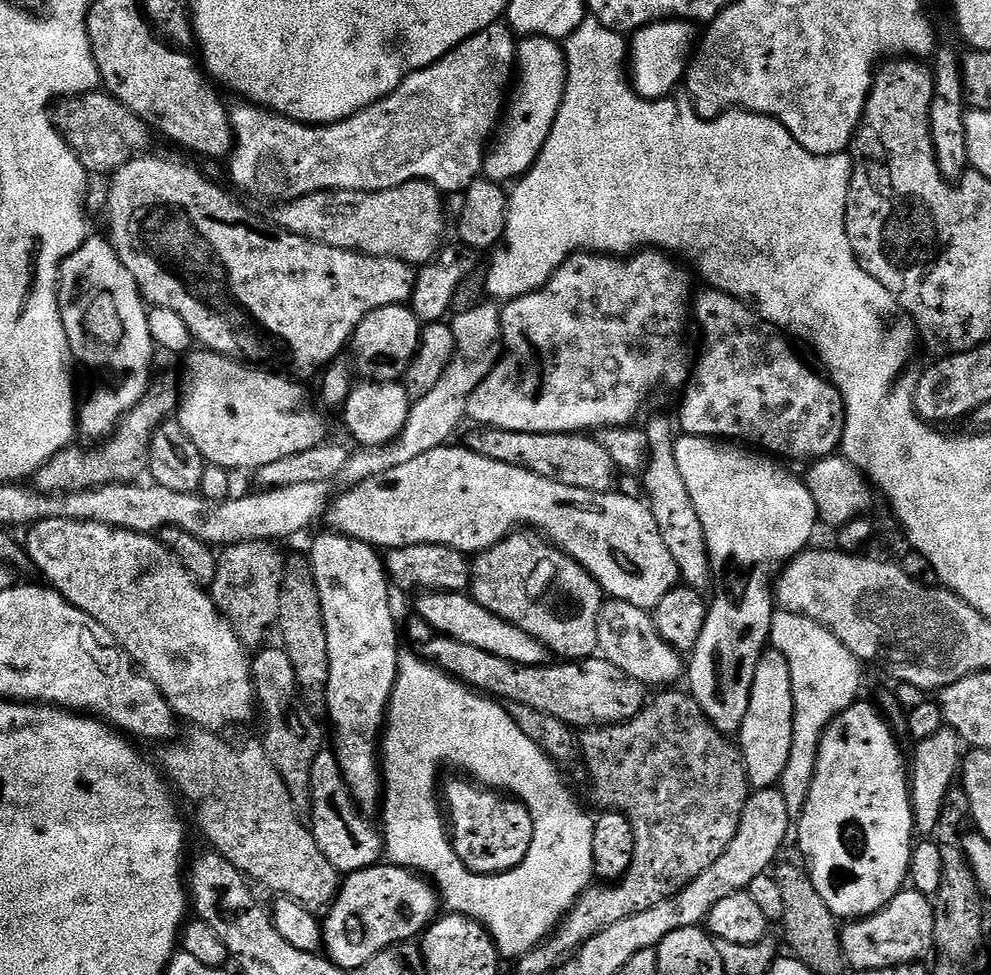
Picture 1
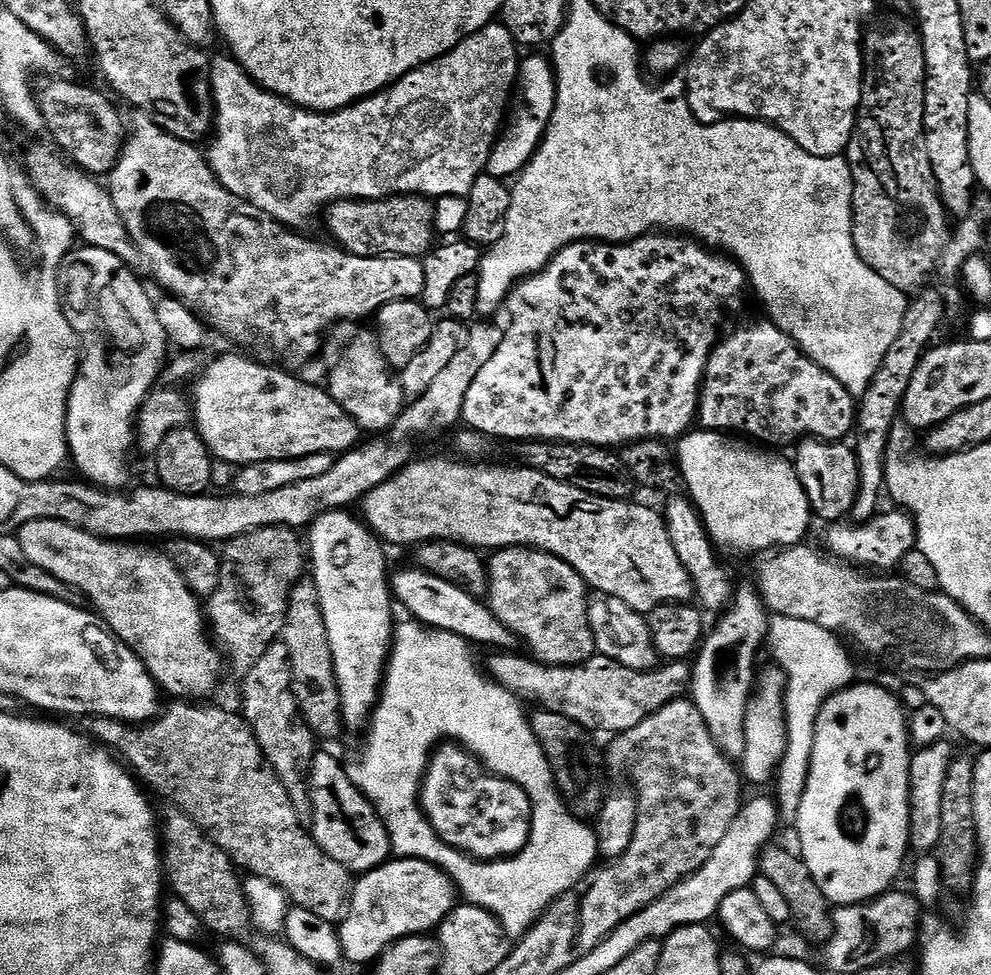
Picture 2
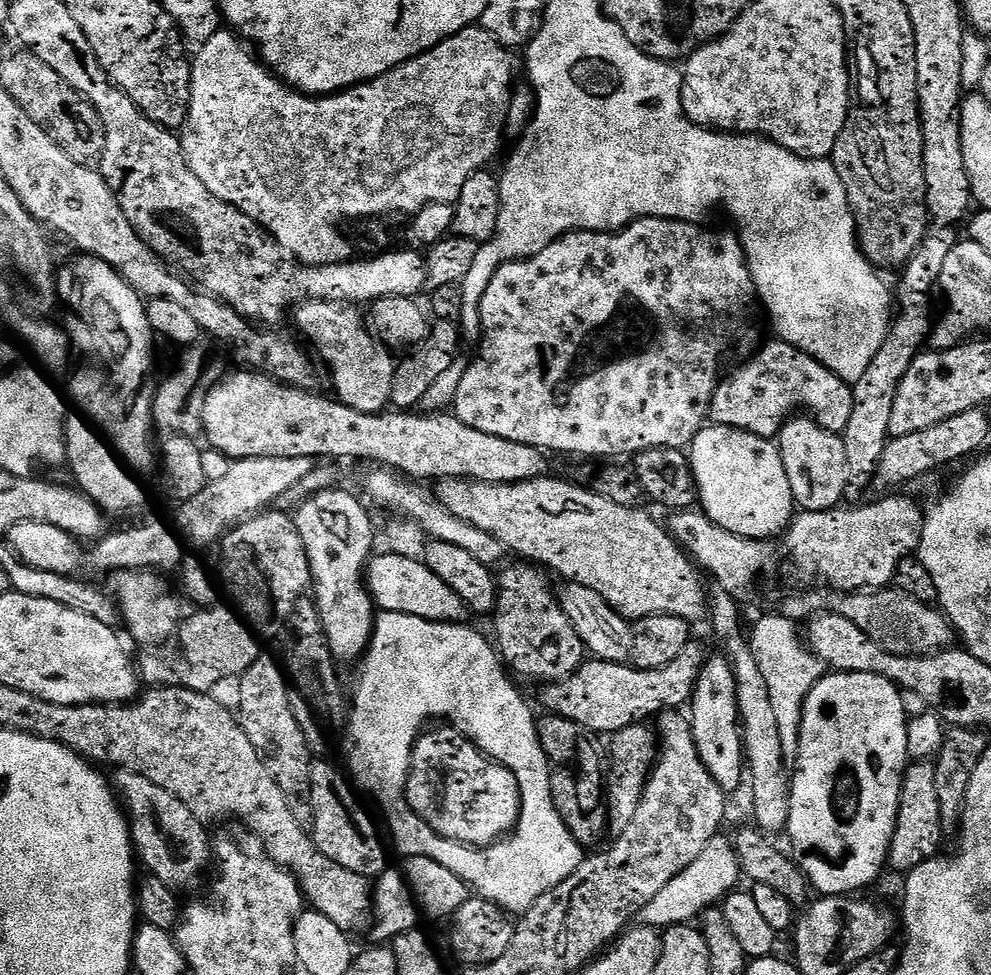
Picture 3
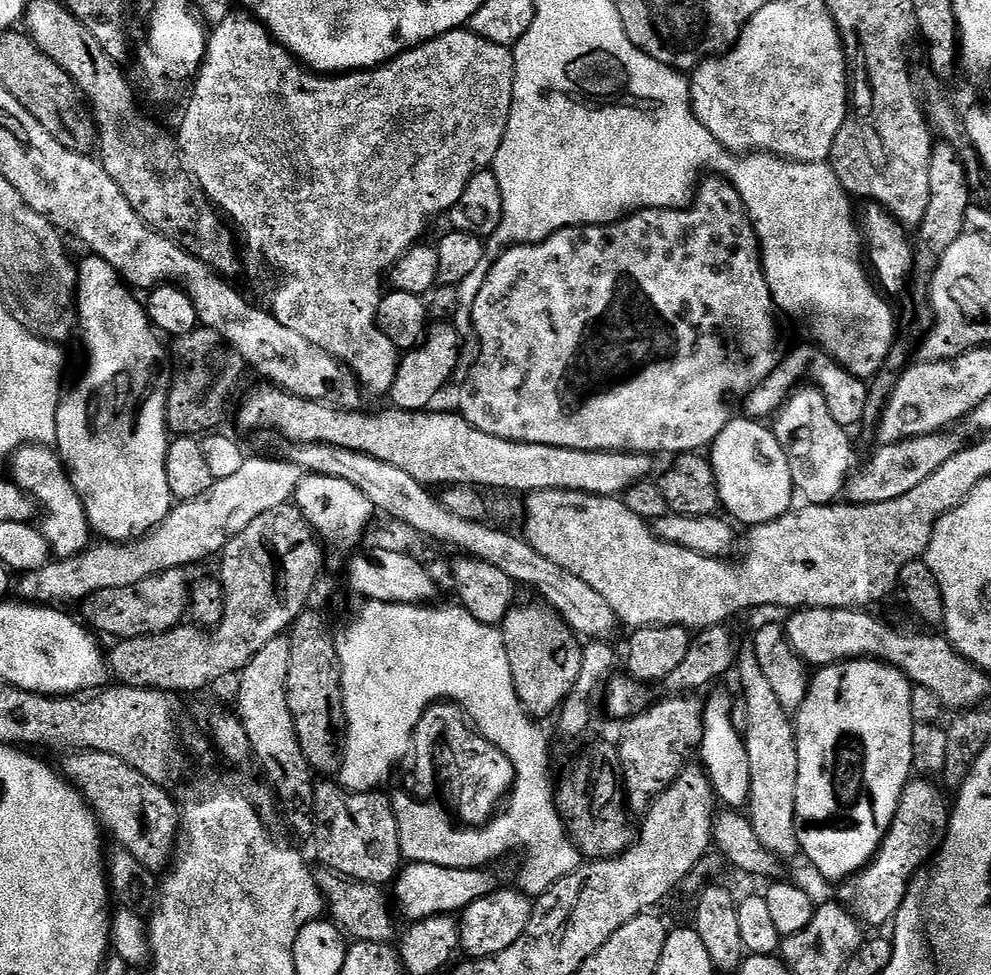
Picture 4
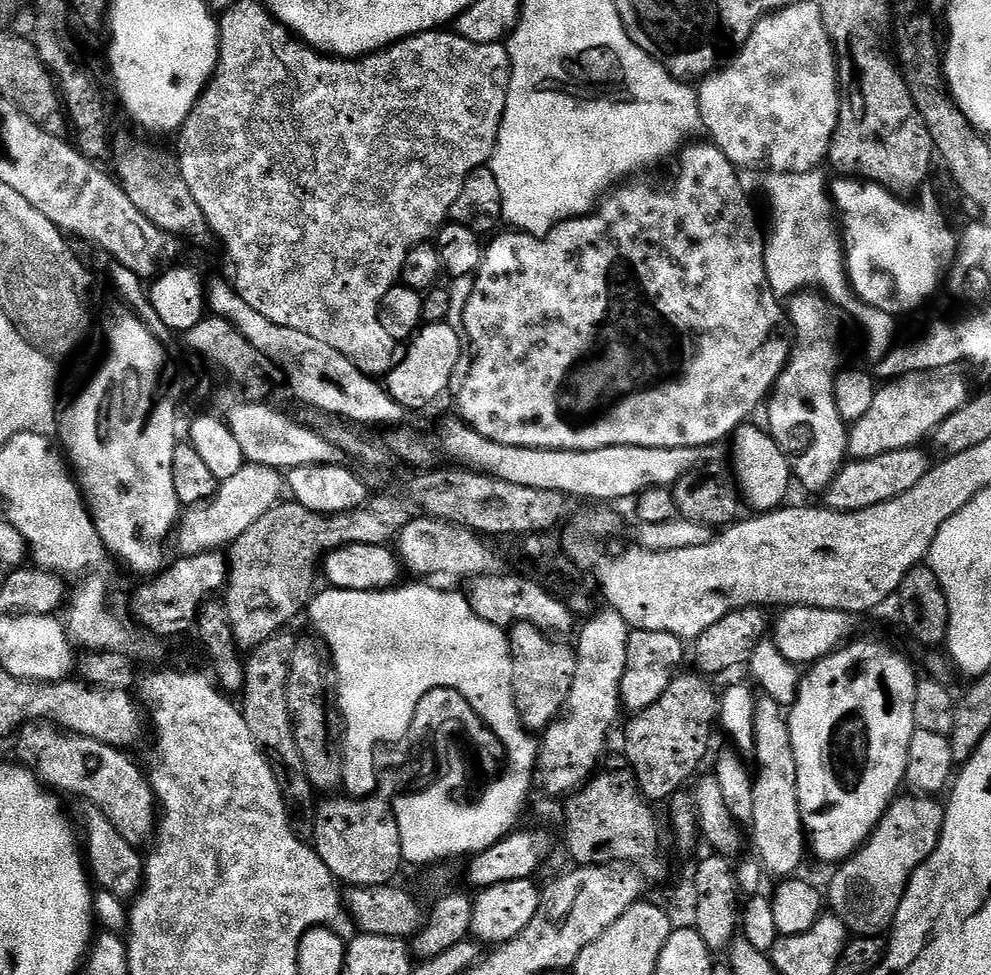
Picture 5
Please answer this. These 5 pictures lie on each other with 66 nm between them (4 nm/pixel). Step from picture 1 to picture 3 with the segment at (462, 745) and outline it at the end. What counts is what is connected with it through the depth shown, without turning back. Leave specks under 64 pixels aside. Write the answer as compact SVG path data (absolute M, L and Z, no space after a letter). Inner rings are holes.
M380 612L377 615L372 640L362 657L364 669L356 680L356 693L353 696L351 693L350 696L350 719L346 729L347 771L355 777L365 793L374 797L386 821L391 843L395 851L397 848L401 852L401 857L434 858L434 862L442 862L446 870L454 870L454 874L465 880L477 897L495 900L500 908L510 914L523 914L530 910L530 906L534 906L534 902L538 902L538 898L542 898L542 894L554 890L554 886L566 882L566 878L570 878L570 874L578 870L580 863L586 859L586 848L568 829L552 800L552 773L548 755L542 750L536 733L537 717L532 717L531 706L512 685L513 677L506 671L506 665L493 641L491 644L482 633L475 632L466 625L464 622L443 624L418 618L414 614L397 612ZM435 716L449 716L448 720L462 726L463 733L471 737L481 751L504 764L517 776L523 806L514 834L487 848L476 848L474 845L440 837L407 804L405 785L414 768L413 752L416 742L425 731L424 723Z

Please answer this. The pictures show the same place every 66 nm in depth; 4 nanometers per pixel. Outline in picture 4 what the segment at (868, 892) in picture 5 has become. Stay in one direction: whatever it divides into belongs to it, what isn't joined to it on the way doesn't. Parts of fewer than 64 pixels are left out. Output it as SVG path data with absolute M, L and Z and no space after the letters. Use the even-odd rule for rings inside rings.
M913 778L908 781L879 850L861 872L856 872L839 885L839 903L869 929L880 930L883 924L891 925L895 921L912 880L935 857L948 836L949 801L947 804L943 794L928 780L931 779Z

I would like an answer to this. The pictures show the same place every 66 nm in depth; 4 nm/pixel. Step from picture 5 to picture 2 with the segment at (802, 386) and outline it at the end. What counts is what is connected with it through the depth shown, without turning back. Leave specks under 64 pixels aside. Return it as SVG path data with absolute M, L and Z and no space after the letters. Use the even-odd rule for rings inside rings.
M805 438L795 445L796 476L802 482L802 490L808 499L808 505L817 517L827 522L840 522L851 513L856 495L860 490L860 467L855 451L847 448L844 442L829 442Z

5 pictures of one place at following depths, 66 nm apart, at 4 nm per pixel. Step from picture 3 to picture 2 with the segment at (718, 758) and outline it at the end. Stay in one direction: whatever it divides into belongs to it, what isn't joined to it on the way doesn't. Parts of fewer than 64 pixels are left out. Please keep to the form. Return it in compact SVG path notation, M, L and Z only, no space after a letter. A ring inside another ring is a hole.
M751 587L744 588L735 593L731 604L719 617L720 625L705 635L698 651L694 656L692 664L692 683L690 685L690 699L698 706L710 734L716 745L727 754L729 760L736 762L743 757L746 750L746 710L748 709L748 698L754 690L756 677L758 675L758 663L756 664L756 651L765 647L768 639L768 626L770 613L760 599L759 591Z

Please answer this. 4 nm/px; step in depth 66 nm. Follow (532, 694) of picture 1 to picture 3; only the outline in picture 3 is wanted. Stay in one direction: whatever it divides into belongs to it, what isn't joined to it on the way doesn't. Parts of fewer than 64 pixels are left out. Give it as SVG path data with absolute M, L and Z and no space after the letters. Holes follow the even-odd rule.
M700 638L692 639L686 646L686 650L682 650L682 654L678 654L678 658L674 658L674 662L666 662L666 666L657 668L637 668L628 662L592 658L581 664L579 670L570 674L566 679L545 683L541 687L544 689L540 692L540 700L548 707L545 709L549 713L570 718L592 732L615 734L635 724L651 721L651 716L653 719L659 717L662 712L683 709L696 693L698 680L705 666L708 665L709 659L710 652L704 649Z

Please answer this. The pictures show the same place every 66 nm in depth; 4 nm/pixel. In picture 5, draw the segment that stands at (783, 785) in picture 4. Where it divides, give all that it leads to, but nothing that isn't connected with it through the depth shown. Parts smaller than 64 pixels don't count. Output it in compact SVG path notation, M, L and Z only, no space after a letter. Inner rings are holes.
M761 695L754 710L754 818L750 825L755 855L763 871L775 878L797 875L806 856L804 823L798 806L798 766L794 762L794 746L788 729L785 709L774 698Z

